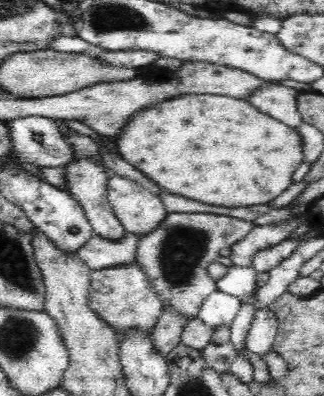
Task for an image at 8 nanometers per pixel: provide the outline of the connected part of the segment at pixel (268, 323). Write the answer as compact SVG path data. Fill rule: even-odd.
M269 306L257 308L245 339L245 347L263 359L273 349L277 331L278 320Z

